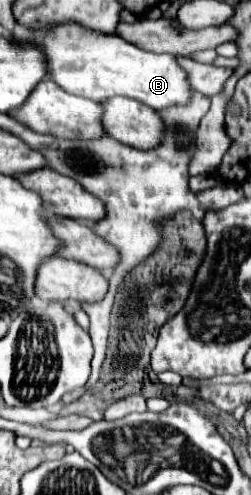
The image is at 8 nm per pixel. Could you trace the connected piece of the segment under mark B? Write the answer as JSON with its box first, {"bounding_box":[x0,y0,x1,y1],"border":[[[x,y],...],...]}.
{"bounding_box":[34,26,190,110],"border":[[[56,26],[56,30],[34,32],[38,38],[36,44],[48,54],[48,62],[52,62],[52,80],[76,96],[100,104],[114,96],[128,96],[154,110],[190,104],[190,76],[178,64],[178,56],[146,52],[118,34],[88,34],[80,26]]]}

